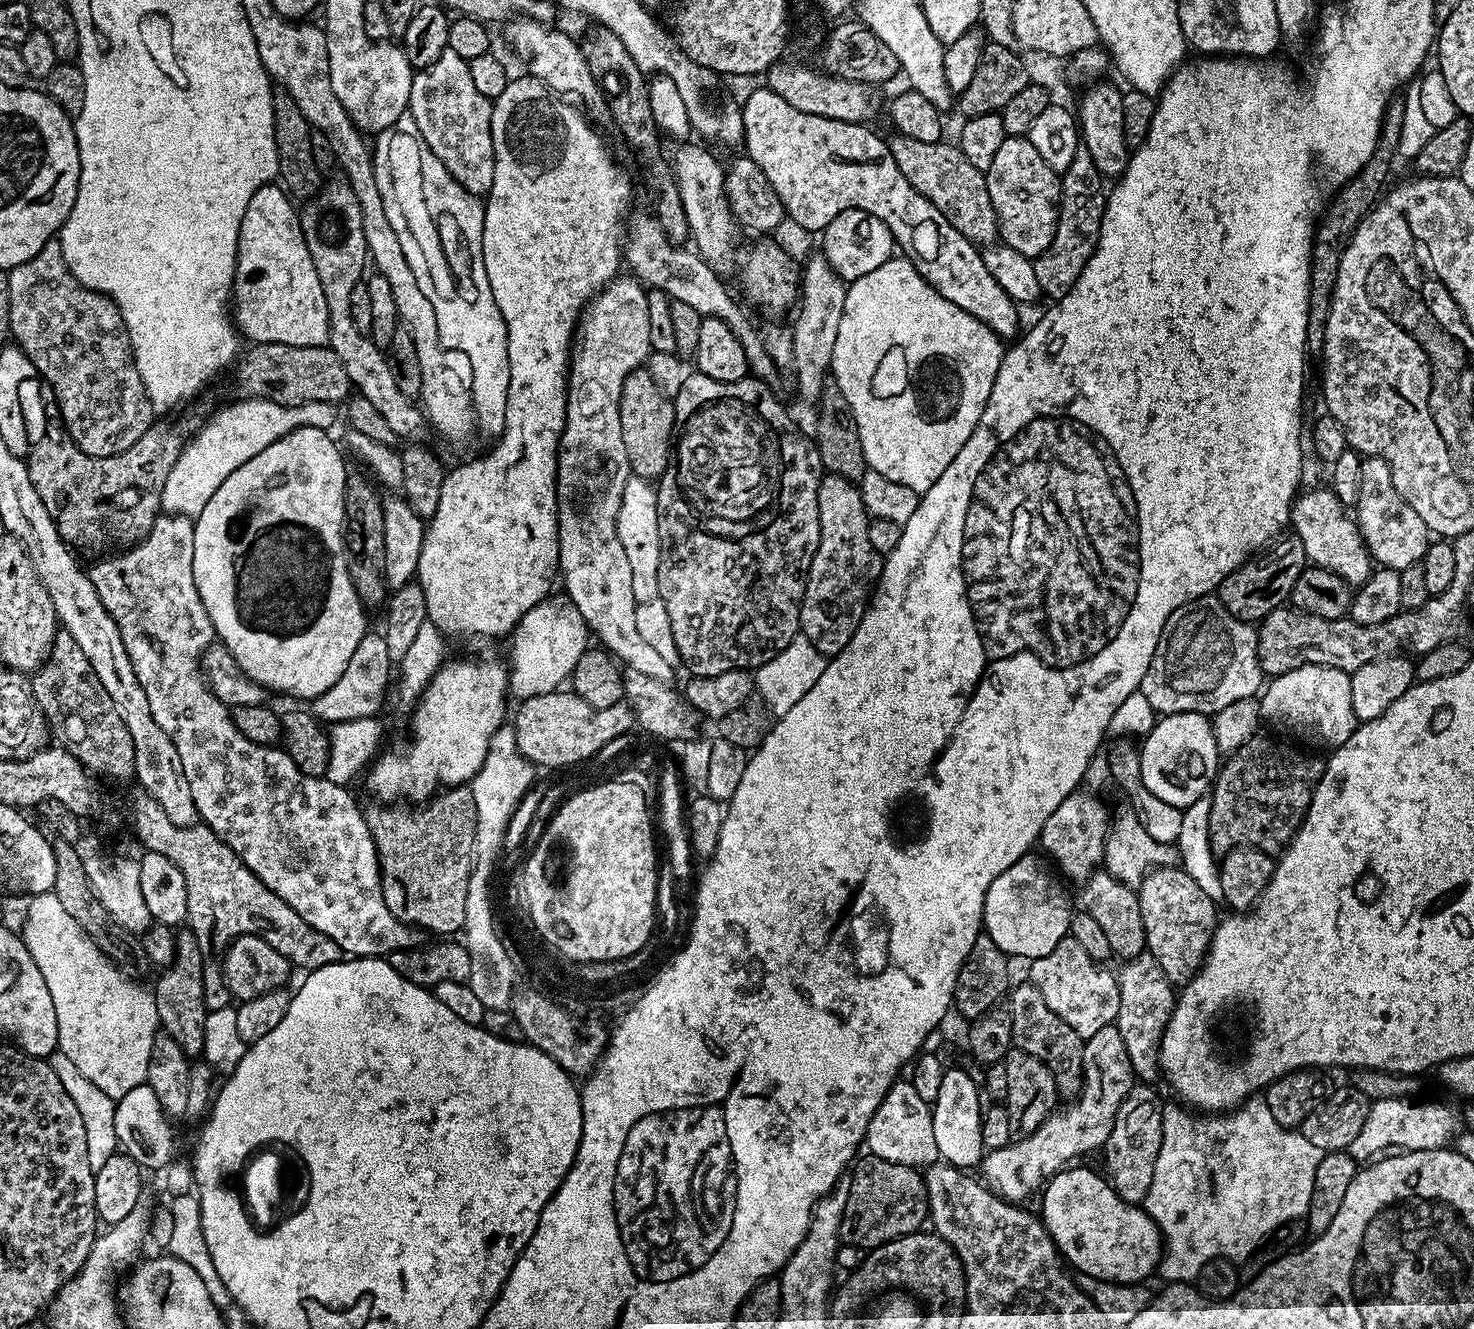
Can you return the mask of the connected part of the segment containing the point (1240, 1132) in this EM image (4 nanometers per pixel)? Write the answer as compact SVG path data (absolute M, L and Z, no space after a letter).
M1249 1098L1239 1108L1227 1114L1193 1114L1187 1107L1179 1103L1164 1108L1164 1137L1158 1150L1158 1162L1154 1162L1154 1182L1150 1182L1150 1190L1142 1201L1142 1207L1153 1222L1160 1227L1164 1242L1164 1255L1158 1269L1159 1275L1165 1276L1168 1282L1192 1282L1201 1275L1204 1267L1212 1260L1221 1258L1231 1262L1247 1261L1252 1252L1279 1224L1288 1224L1291 1220L1307 1217L1310 1206L1310 1190L1314 1190L1314 1174L1318 1170L1318 1162L1322 1162L1324 1152L1318 1146L1306 1142L1303 1131L1283 1128L1270 1114L1270 1106L1262 1098Z

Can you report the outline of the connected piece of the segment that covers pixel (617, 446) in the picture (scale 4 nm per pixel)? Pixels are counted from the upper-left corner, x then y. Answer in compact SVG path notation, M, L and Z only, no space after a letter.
M628 274L617 275L616 279L606 285L601 292L596 293L588 301L585 309L580 314L580 319L576 326L574 339L572 341L572 350L570 353L570 363L568 366L568 401L566 402L566 418L564 419L564 429L560 435L560 445L556 451L556 521L558 522L558 538L560 539L560 567L562 573L562 584L567 599L571 600L573 606L582 614L582 618L588 623L588 631L593 637L600 638L599 643L607 651L616 657L621 665L634 667L642 673L653 676L654 679L671 681L673 679L674 665L665 662L657 652L642 638L641 632L634 619L637 602L634 598L634 582L630 582L630 561L626 558L626 550L622 550L622 538L618 538L618 510L622 506L622 494L626 490L626 482L632 476L632 467L626 454L626 442L622 442L622 418L620 417L620 399L622 398L622 386L624 379L631 374L635 368L641 367L647 361L649 352L652 351L650 346L650 317L646 315L646 298L648 292L645 285L639 280Z

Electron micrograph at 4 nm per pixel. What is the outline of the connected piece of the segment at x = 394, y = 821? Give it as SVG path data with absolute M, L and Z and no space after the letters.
M448 786L436 793L431 800L427 801L417 812L408 812L404 816L403 807L400 806L376 806L380 808L367 809L366 819L368 829L376 843L376 853L380 856L380 889L386 898L386 906L398 917L403 924L410 924L414 928L423 930L425 933L437 932L437 937L448 938L451 932L459 933L464 926L466 918L466 890L470 882L470 874L474 863L476 851L476 811L474 810L474 794L468 786Z

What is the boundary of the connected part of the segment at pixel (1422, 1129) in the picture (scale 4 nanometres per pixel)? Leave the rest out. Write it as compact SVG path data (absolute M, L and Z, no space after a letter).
M1386 1098L1373 1100L1368 1105L1366 1122L1346 1149L1357 1162L1368 1162L1376 1157L1382 1146L1399 1145L1410 1152L1443 1148L1456 1132L1456 1116L1444 1104L1415 1104L1415 1099Z

